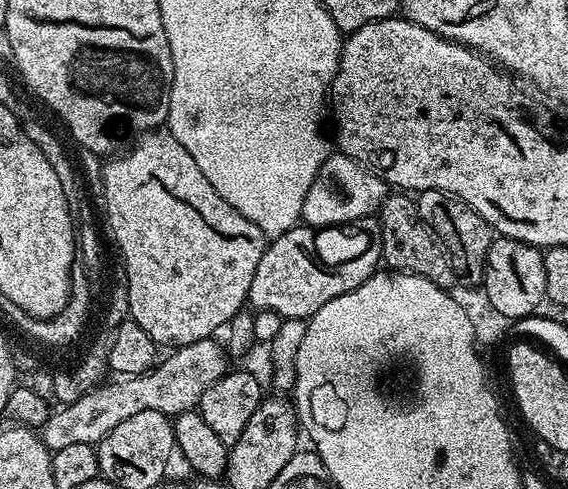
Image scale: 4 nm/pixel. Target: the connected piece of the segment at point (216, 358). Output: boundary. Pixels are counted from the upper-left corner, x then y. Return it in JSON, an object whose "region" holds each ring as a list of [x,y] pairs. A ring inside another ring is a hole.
{"region":[[[207,338],[178,347],[169,353],[171,355],[167,359],[162,358],[153,370],[144,375],[117,379],[113,381],[115,383],[109,381],[100,384],[79,401],[58,406],[50,414],[48,421],[39,428],[45,447],[52,453],[63,449],[66,445],[95,445],[116,425],[137,413],[155,411],[176,417],[196,408],[201,402],[203,393],[229,369],[226,350],[217,341]]]}

